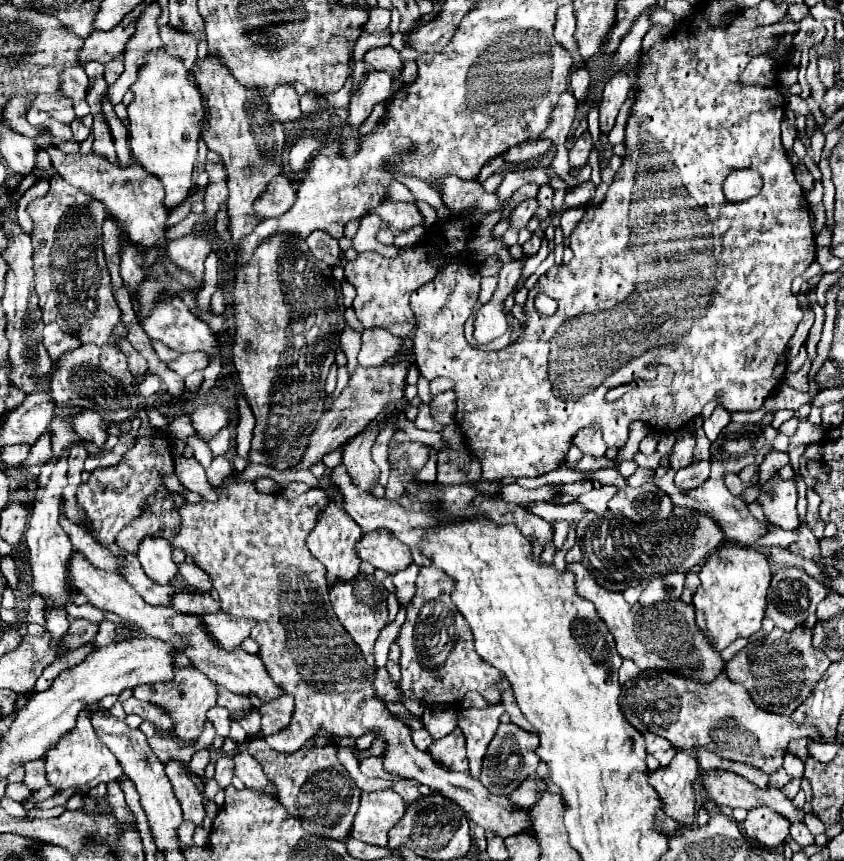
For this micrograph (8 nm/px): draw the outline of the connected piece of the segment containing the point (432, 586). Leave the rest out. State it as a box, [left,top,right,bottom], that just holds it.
[374,566,504,706]

